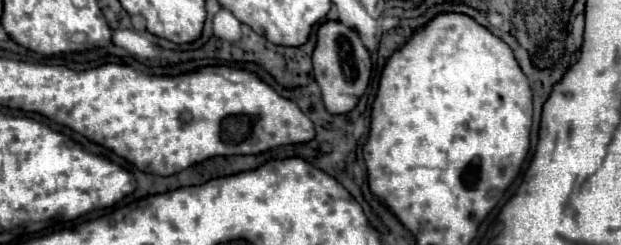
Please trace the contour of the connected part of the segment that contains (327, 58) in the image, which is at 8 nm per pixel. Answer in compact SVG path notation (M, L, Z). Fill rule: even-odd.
M324 22L318 30L318 44L312 56L316 84L322 90L324 106L330 114L348 114L356 108L358 100L366 92L372 62L356 30L346 28L342 22Z

